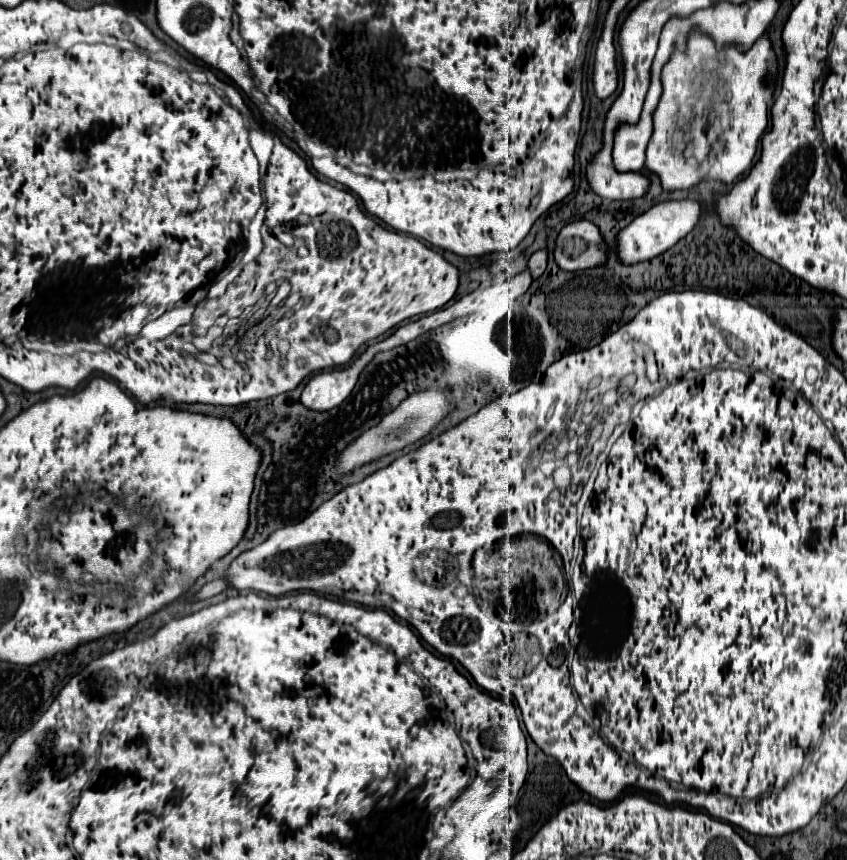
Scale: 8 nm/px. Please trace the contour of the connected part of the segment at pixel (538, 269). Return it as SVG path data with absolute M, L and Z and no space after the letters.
M538 250L538 252L534 252L534 254L530 256L530 260L528 260L528 270L530 270L532 278L538 278L538 276L544 274L544 270L546 270L546 252L544 252L544 250Z

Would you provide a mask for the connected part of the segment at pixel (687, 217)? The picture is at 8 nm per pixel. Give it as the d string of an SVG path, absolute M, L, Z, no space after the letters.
M668 200L652 206L648 212L634 218L626 228L622 228L616 236L616 254L622 264L638 264L650 260L668 248L672 248L680 238L684 238L698 222L700 204L696 200Z

